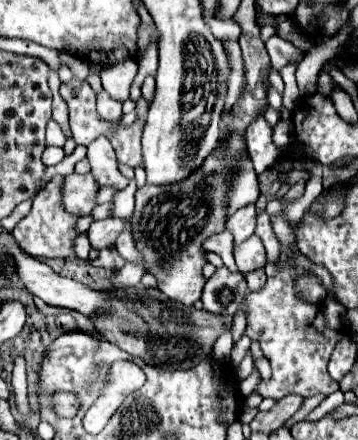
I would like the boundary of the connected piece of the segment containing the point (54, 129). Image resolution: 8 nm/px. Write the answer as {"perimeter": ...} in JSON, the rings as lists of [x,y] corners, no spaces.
{"perimeter":[[[53,120],[47,124],[47,138],[45,138],[45,142],[47,142],[47,146],[59,146],[59,148],[65,144],[65,136],[63,136],[61,128]]]}

